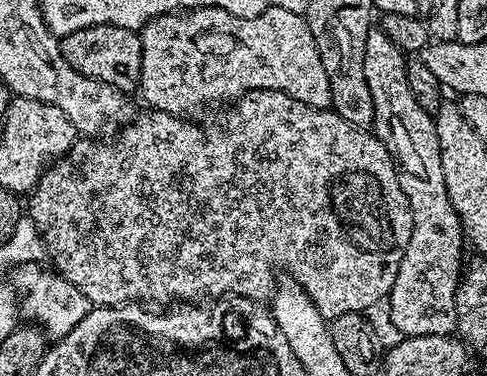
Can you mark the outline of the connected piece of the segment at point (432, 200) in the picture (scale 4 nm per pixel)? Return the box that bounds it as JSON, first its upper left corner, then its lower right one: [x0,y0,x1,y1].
[364,28,464,338]

